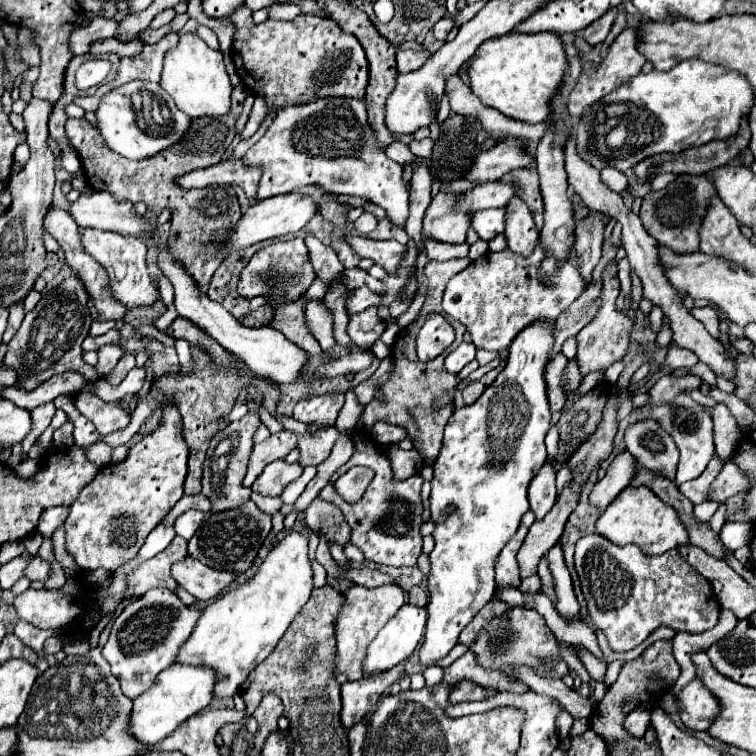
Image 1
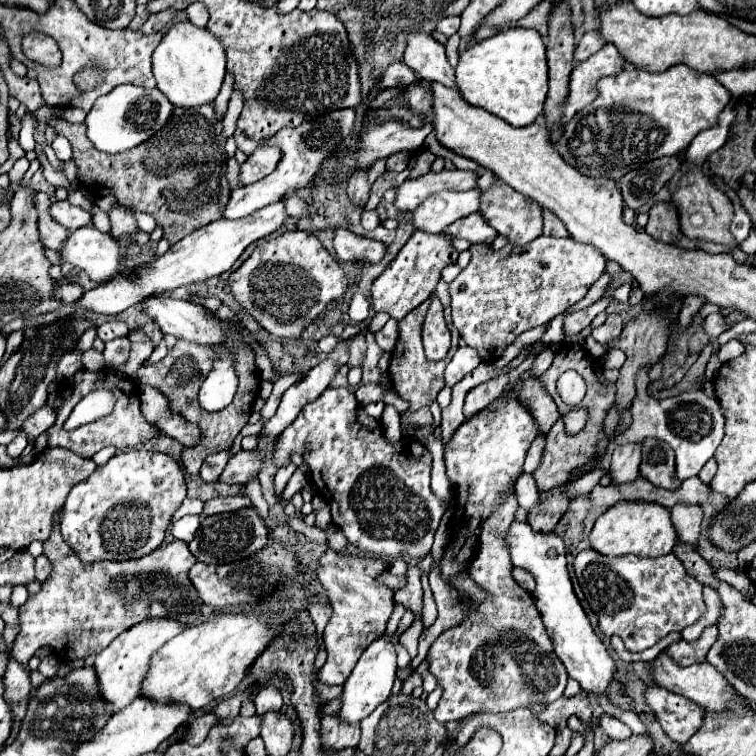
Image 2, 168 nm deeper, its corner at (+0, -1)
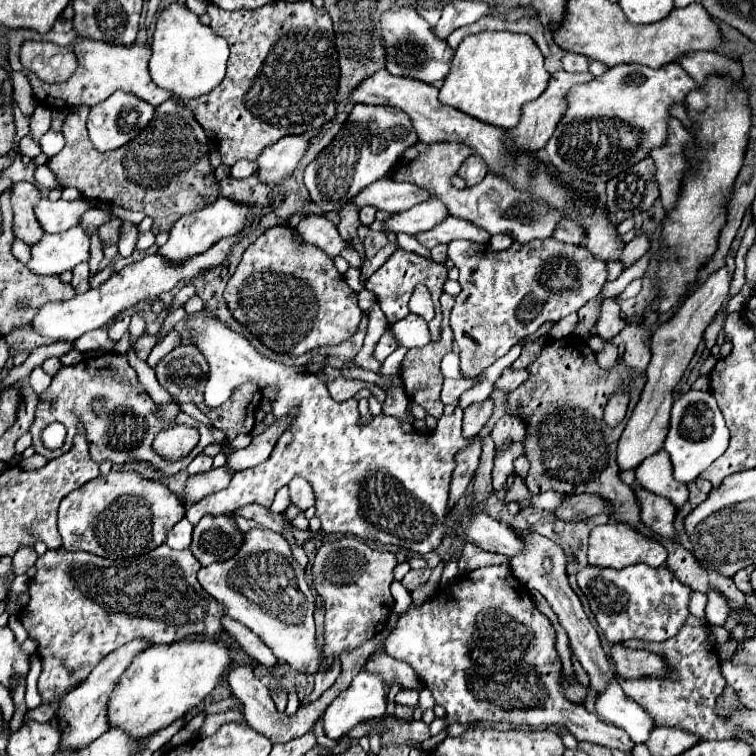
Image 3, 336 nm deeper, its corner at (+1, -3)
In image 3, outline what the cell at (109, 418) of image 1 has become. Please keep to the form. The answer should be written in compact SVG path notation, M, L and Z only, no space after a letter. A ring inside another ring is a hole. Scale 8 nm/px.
M103 353L101 357L89 357L85 361L81 361L75 367L63 367L55 377L53 383L49 385L49 389L39 397L39 405L37 405L37 415L35 421L31 425L31 435L33 435L33 445L35 451L48 460L55 459L63 453L67 453L73 447L73 440L79 429L85 429L87 435L87 443L89 443L89 455L93 461L101 463L105 459L121 465L127 461L149 461L155 467L159 467L165 473L177 473L179 469L187 467L187 461L191 461L195 455L199 455L203 451L203 447L211 445L211 443L221 443L225 439L225 435L215 429L215 427L205 427L201 423L197 423L195 419L191 419L189 415L181 413L177 417L177 425L189 425L195 427L199 431L199 443L197 447L183 459L179 461L169 461L161 455L155 453L153 449L153 439L155 435L167 427L167 421L159 421L153 415L155 403L151 401L151 397L145 393L143 385L137 381L137 375L133 371L133 367L127 363L127 355L117 355L117 353ZM97 397L105 397L107 399L107 411L103 415L95 415L91 413L91 401ZM59 421L67 427L67 439L63 443L61 449L49 451L43 441L41 441L41 433L43 429L53 423Z

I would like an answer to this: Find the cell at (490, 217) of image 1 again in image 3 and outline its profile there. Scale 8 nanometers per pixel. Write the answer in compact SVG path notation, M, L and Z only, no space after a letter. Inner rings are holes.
M447 217L441 225L437 225L431 231L425 231L421 235L417 235L419 243L425 245L427 249L433 249L435 245L441 243L451 243L455 239L467 239L473 243L487 243L491 239L491 235L483 229L479 229L477 225L471 225L469 221L463 221L459 217Z

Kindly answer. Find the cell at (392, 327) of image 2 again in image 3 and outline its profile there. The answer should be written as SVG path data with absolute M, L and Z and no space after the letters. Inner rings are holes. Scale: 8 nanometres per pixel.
M409 313L405 319L391 325L391 335L399 347L425 347L431 341L427 321L415 313Z

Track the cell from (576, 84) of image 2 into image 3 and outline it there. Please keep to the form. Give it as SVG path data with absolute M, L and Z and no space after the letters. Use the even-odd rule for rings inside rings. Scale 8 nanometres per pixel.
M563 69L555 71L549 79L549 87L545 89L545 93L539 99L523 105L523 117L521 117L519 125L507 131L507 145L515 145L515 151L523 151L523 149L525 151L527 149L539 151L539 149L543 149L545 143L549 141L551 133L555 131L557 123L561 121L563 113L567 111L567 93L569 93L569 89L577 83L587 83L591 79L593 79L593 75L589 71L587 73L567 73Z

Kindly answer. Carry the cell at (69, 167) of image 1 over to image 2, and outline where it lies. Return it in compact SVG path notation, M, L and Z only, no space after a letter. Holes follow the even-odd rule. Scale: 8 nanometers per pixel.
M58 135L58 137L54 139L52 149L54 149L54 153L56 153L56 157L58 157L60 161L70 161L70 159L72 159L72 149L70 149L70 143L68 143L68 139L66 139L64 135Z

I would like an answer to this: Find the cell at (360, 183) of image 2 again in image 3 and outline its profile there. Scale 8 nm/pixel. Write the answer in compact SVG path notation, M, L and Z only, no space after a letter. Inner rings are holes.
M349 201L347 205L343 205L343 207L341 207L341 211L339 211L339 217L341 217L341 223L337 225L339 235L341 235L345 241L353 243L355 251L357 251L361 257L365 257L363 243L359 241L359 237L357 237L357 233L355 233L355 231L357 231L357 227L361 225L361 221L359 221L359 209L355 209L355 203L353 203L353 201Z

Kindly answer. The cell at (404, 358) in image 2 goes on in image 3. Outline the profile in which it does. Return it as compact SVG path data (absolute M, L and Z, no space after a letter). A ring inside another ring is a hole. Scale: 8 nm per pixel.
M447 293L441 295L440 304L443 312L441 339L437 343L425 345L421 349L409 349L407 351L407 357L403 361L403 369L401 369L403 387L405 387L407 395L409 395L409 399L415 401L415 403L419 403L433 417L441 417L443 415L443 403L439 399L439 393L441 393L441 387L443 387L443 375L439 371L439 363L441 363L443 355L447 355L449 351L453 350L454 335L449 325L450 311L453 303L455 303L455 297L453 295L447 295Z

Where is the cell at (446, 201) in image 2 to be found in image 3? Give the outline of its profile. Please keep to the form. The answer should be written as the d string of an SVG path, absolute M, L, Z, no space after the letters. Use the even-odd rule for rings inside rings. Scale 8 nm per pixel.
M429 197L427 201L393 215L391 219L385 221L385 229L393 231L393 233L425 233L427 229L433 229L433 225L439 225L439 221L445 221L449 217L447 213L447 205L443 205L443 201Z

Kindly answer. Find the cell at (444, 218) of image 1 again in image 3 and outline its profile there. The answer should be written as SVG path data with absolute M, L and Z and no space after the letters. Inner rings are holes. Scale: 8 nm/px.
M397 249L389 259L387 263L377 269L365 283L365 287L369 291L375 293L379 305L381 305L381 311L385 313L385 317L389 319L389 323L393 325L395 321L403 319L407 313L409 313L409 299L411 299L411 293L415 291L417 285L425 285L429 291L431 291L431 297L435 301L435 317L433 321L429 323L429 331L431 331L431 341L439 341L439 329L441 329L441 313L439 313L439 295L443 293L443 281L447 279L447 267L441 265L441 263L435 263L431 259L425 259L417 253L409 253L405 249Z

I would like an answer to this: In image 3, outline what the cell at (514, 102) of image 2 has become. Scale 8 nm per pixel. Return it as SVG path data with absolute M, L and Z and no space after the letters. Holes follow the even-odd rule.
M477 33L465 37L453 57L451 71L439 91L439 101L451 105L479 121L511 129L519 123L523 105L535 101L549 83L543 67L543 53L525 33Z

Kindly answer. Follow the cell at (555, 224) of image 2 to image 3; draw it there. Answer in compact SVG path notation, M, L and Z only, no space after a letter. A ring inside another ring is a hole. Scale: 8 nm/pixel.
M563 219L563 221L559 221L559 227L555 229L553 239L563 241L563 243L581 243L585 239L585 233L577 221Z

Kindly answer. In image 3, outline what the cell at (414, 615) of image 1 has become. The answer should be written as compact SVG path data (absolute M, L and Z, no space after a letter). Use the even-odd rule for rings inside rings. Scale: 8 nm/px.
M359 671L351 685L339 693L339 697L327 707L325 715L323 715L323 727L325 727L325 735L329 739L339 739L341 735L345 735L349 729L353 729L357 723L381 717L387 709L387 685L383 681L383 677L379 677L379 673L369 673L369 671Z

